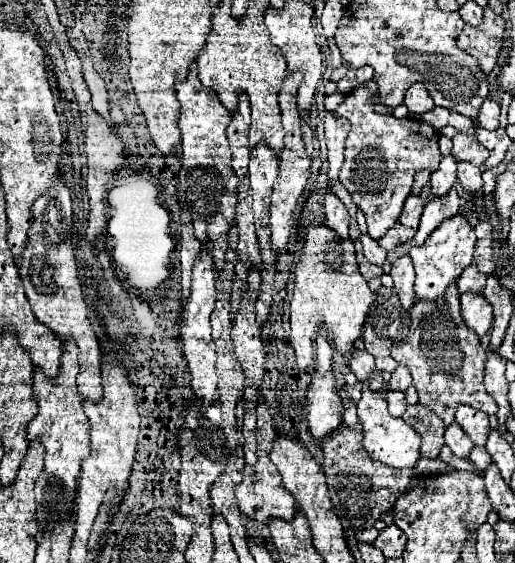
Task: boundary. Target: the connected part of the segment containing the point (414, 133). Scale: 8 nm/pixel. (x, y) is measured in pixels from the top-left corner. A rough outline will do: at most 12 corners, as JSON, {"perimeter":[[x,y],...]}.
{"perimeter":[[365,84],[333,114],[353,122],[339,180],[379,240],[441,134],[375,114]]}

